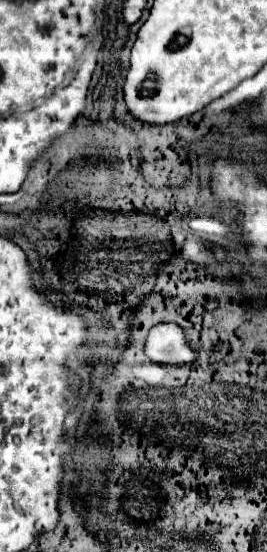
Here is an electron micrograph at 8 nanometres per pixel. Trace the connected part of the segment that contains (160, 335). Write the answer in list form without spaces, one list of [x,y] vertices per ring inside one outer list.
[[[174,323],[156,325],[146,339],[146,355],[158,363],[192,363],[196,359],[196,351],[190,349],[184,331]]]

